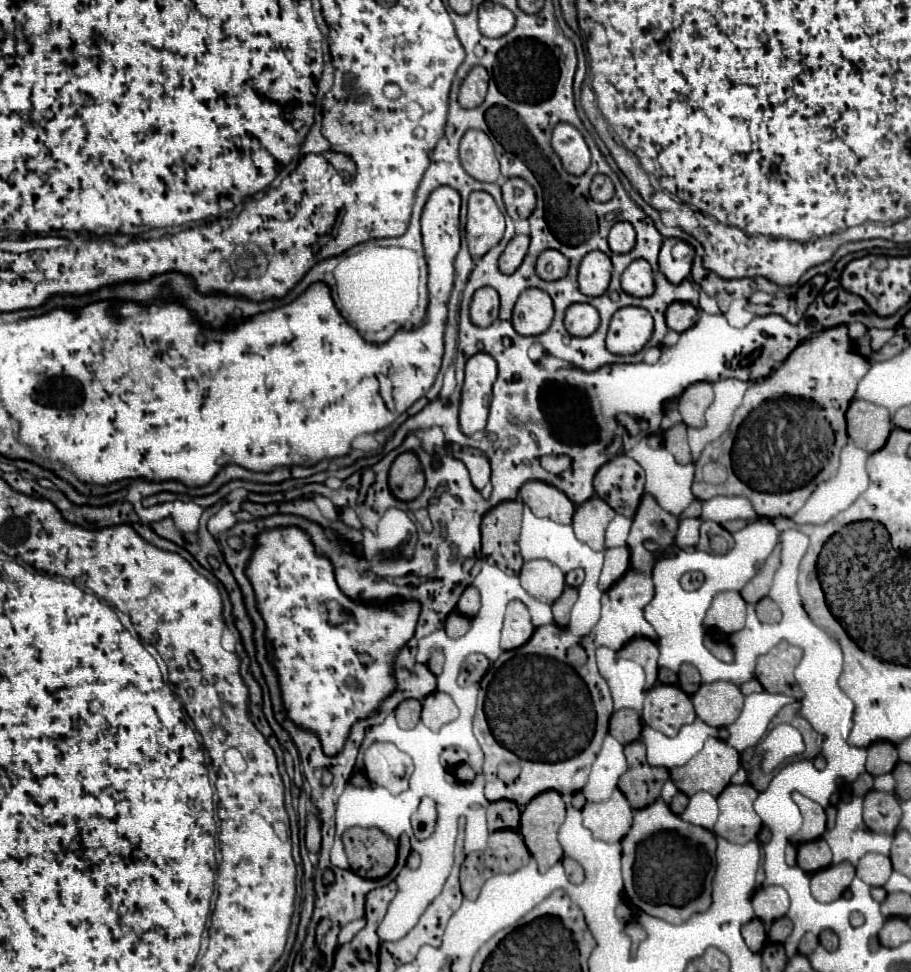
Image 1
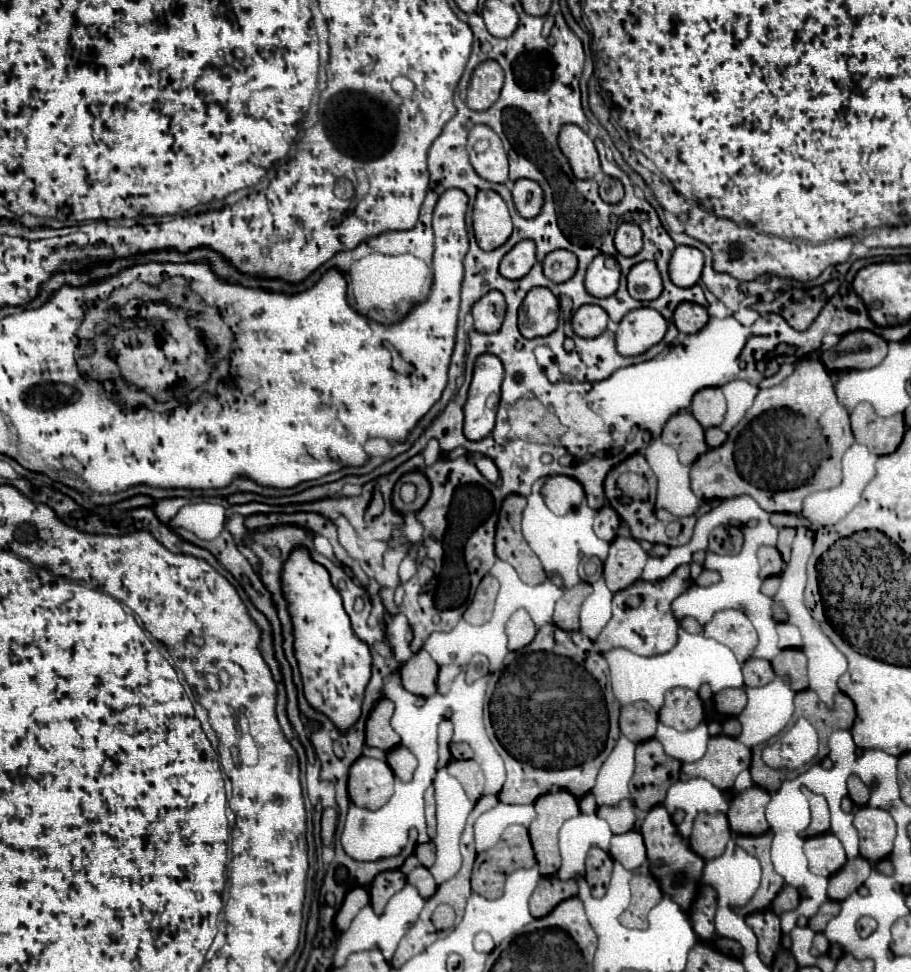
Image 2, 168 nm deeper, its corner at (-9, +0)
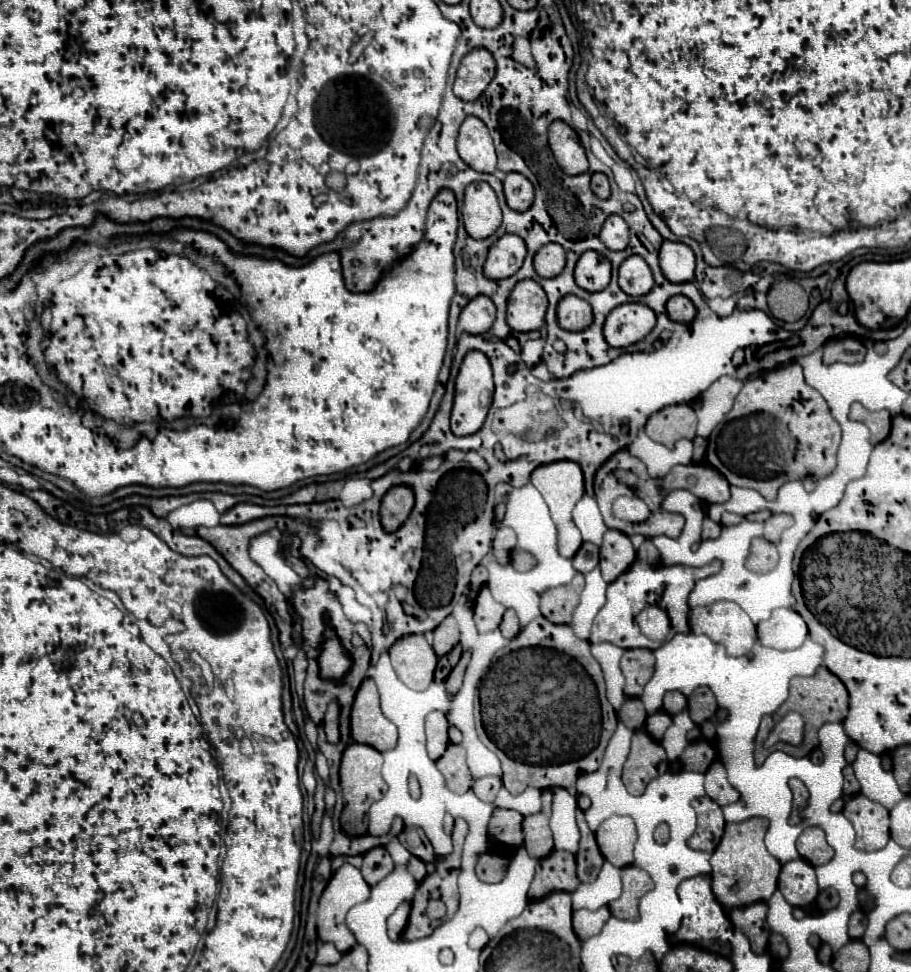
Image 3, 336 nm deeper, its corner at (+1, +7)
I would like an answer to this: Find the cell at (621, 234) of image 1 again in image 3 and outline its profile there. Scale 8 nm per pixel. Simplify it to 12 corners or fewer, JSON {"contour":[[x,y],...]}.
{"contour":[[619,215],[603,223],[599,239],[611,251],[629,245],[629,227]]}

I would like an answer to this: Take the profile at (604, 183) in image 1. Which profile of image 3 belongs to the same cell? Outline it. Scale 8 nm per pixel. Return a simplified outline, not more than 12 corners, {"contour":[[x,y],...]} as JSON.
{"contour":[[593,173],[591,189],[599,199],[607,199],[609,179],[603,173]]}

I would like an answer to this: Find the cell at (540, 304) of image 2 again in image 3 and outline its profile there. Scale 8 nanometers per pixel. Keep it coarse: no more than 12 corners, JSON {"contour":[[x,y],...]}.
{"contour":[[533,279],[513,287],[507,323],[537,331],[545,323],[547,295]]}

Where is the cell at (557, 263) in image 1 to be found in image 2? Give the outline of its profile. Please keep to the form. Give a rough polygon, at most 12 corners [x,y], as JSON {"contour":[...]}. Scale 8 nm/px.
{"contour":[[553,250],[543,272],[553,282],[567,282],[577,272],[577,256]]}

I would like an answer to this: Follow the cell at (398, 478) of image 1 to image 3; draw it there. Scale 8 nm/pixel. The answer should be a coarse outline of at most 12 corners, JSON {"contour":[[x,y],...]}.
{"contour":[[391,487],[381,501],[381,525],[397,531],[415,505],[409,487]]}

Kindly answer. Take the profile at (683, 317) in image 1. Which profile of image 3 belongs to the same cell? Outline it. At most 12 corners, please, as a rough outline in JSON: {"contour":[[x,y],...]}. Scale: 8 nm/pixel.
{"contour":[[683,295],[667,301],[667,315],[673,321],[693,321],[695,305]]}

